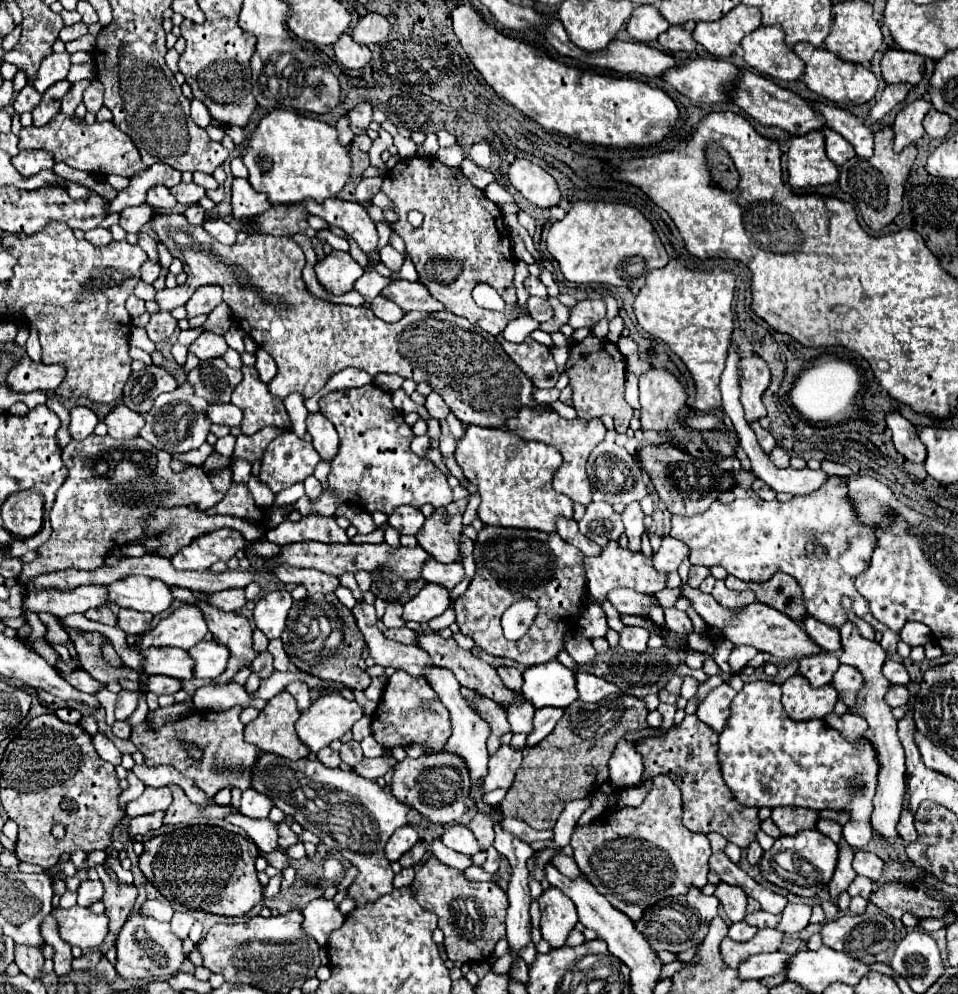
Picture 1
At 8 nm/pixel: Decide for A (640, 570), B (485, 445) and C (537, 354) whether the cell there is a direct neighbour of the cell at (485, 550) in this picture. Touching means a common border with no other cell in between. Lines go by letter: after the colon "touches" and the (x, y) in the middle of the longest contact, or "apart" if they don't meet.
A: touches (584, 573)
B: touches (527, 529)
C: apart

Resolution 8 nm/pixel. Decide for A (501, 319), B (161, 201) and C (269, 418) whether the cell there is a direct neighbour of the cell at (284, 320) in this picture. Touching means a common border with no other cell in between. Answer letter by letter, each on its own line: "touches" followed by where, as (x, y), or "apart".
A: touches (485, 330)
B: touches (162, 209)
C: touches (272, 394)

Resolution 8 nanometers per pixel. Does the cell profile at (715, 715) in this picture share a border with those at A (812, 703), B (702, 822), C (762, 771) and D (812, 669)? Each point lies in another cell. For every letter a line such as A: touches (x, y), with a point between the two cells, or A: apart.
A: apart
B: touches (706, 724)
C: touches (730, 713)
D: apart

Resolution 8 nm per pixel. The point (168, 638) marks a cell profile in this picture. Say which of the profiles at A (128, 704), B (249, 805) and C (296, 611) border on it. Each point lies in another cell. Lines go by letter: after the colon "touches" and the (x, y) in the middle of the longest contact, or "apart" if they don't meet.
A: apart
B: apart
C: apart

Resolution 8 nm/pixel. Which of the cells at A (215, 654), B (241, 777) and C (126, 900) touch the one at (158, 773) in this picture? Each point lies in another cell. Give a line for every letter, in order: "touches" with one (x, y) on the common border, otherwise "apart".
A: apart
B: touches (184, 775)
C: apart

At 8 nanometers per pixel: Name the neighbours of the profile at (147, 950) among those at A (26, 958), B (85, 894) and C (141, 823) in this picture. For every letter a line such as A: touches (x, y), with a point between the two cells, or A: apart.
A: apart
B: apart
C: apart

